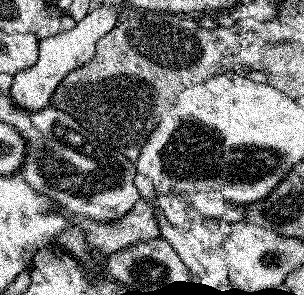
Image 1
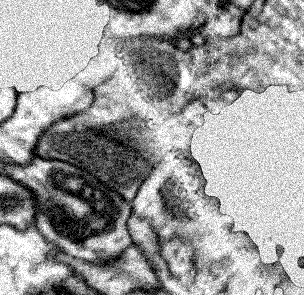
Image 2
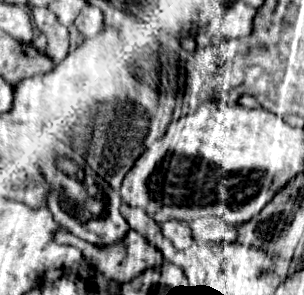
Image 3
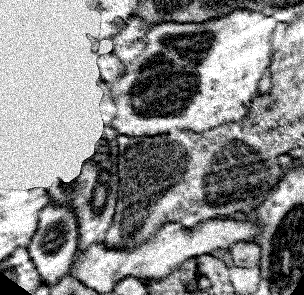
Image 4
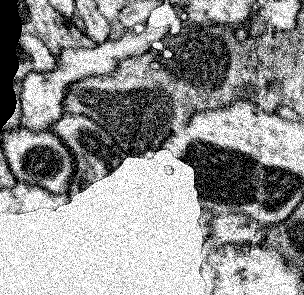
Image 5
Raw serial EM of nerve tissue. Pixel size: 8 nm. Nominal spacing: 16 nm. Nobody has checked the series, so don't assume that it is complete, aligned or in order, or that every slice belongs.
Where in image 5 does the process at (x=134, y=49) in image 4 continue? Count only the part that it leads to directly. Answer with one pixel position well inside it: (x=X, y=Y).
(x=232, y=230)

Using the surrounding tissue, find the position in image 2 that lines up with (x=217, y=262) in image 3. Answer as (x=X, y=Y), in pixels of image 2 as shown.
(x=218, y=283)

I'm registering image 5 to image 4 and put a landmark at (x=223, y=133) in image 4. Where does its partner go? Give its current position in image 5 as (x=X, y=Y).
(x=213, y=99)

